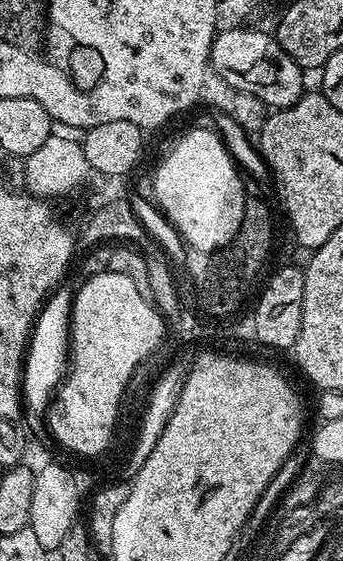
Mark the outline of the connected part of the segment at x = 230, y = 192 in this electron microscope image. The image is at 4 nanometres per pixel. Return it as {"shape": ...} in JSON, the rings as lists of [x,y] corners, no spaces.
{"shape":[[[192,129],[154,169],[155,204],[184,236],[185,246],[213,253],[234,239],[244,214],[246,190],[226,146],[208,129]]]}

